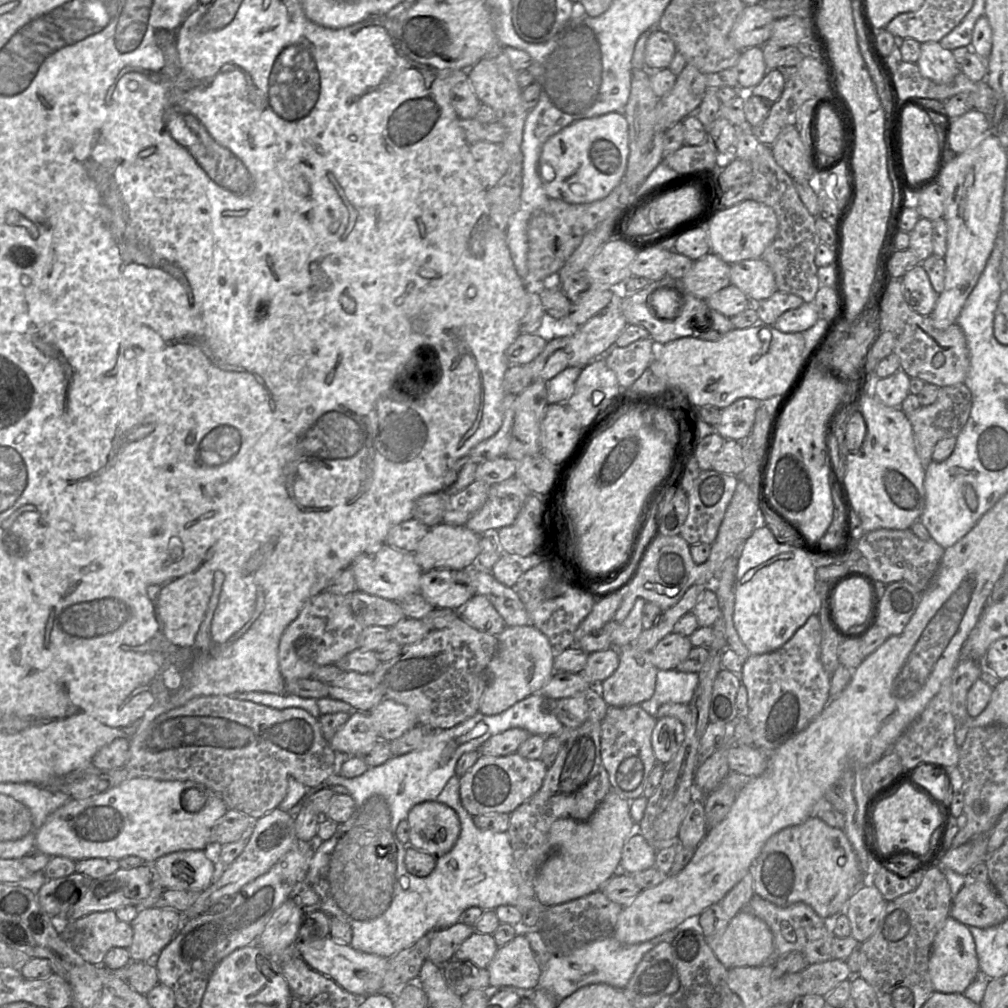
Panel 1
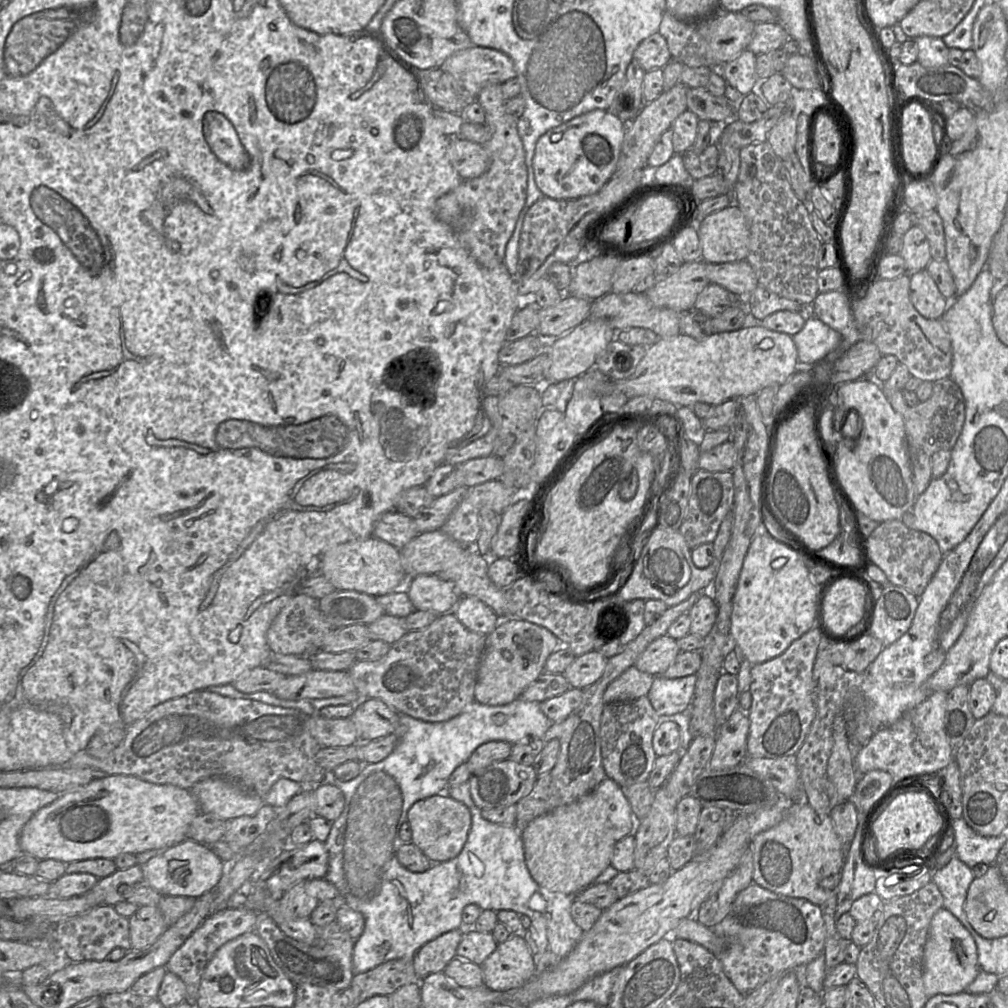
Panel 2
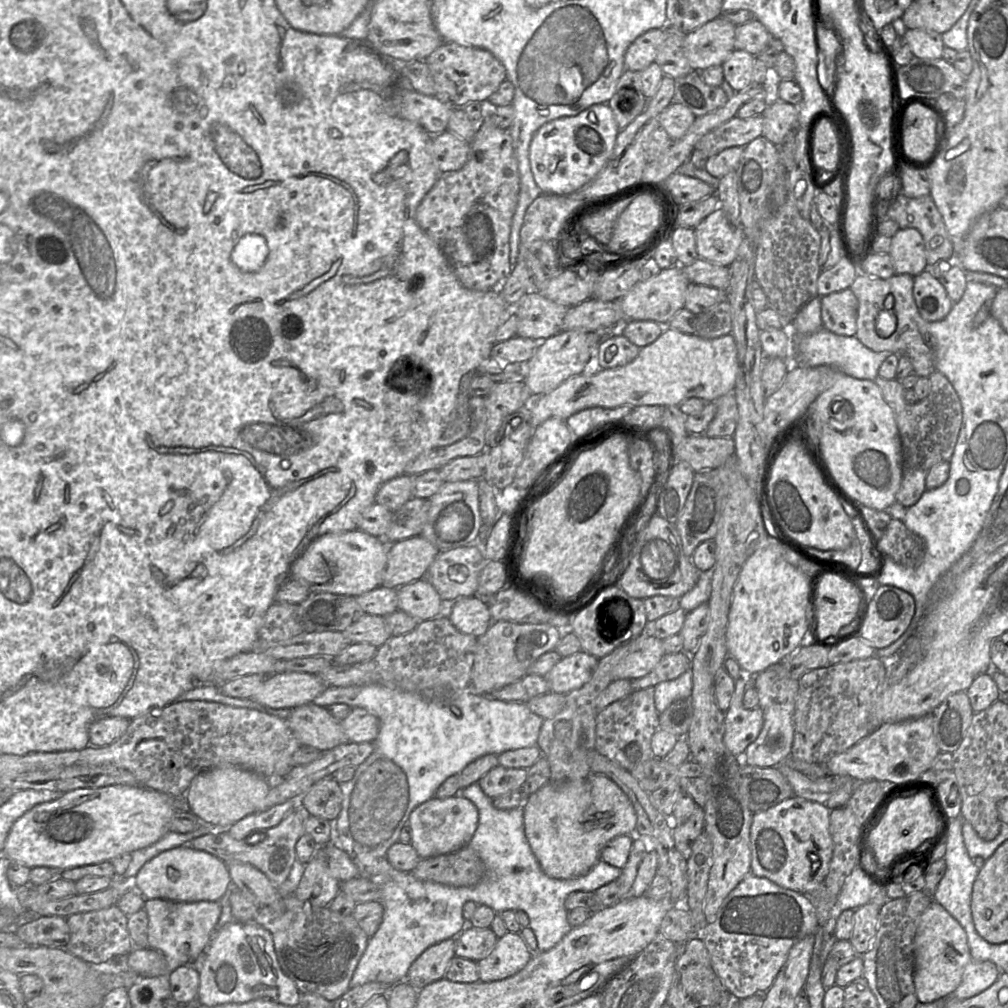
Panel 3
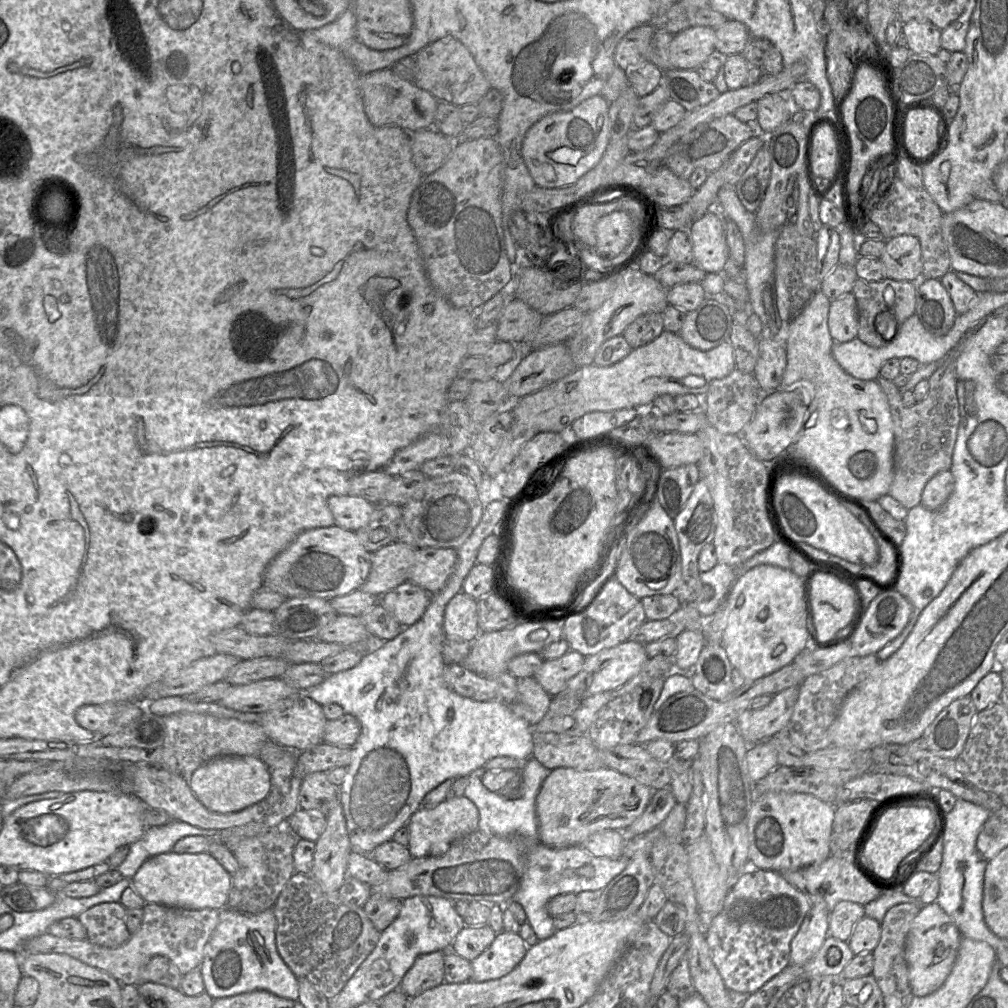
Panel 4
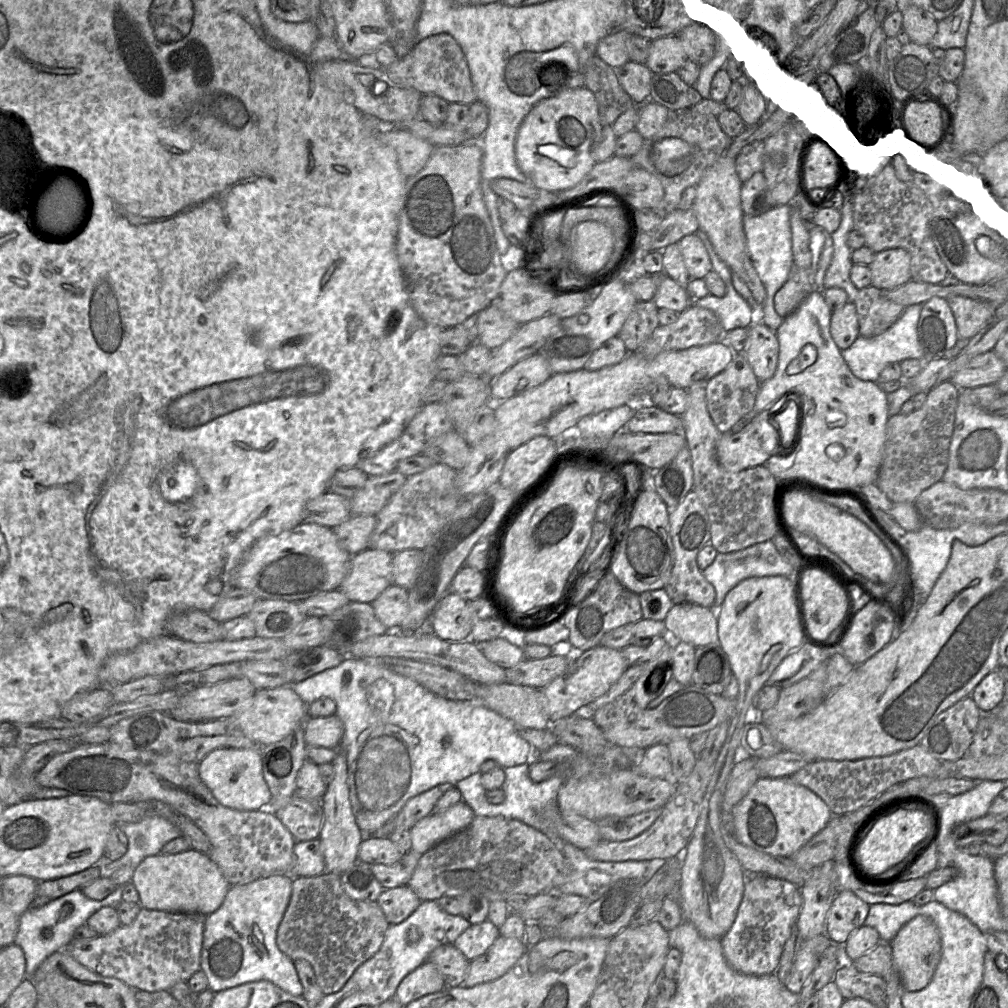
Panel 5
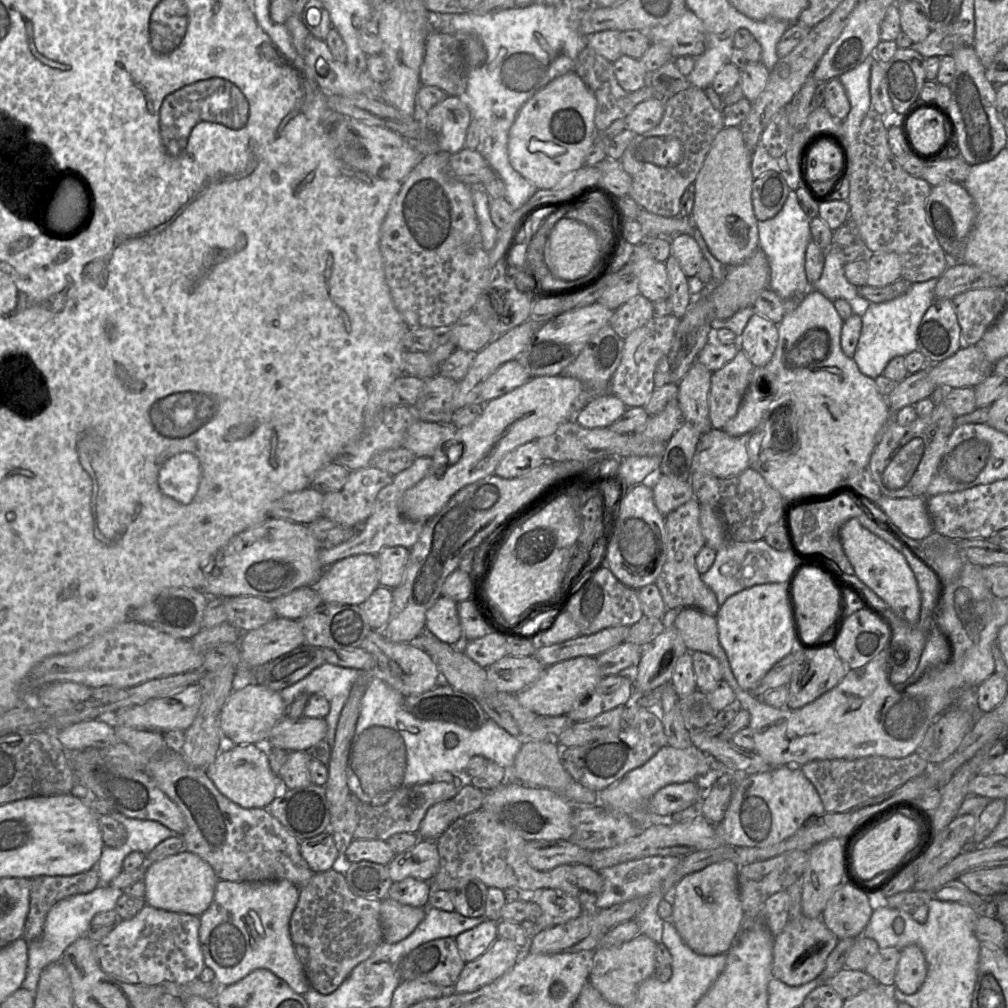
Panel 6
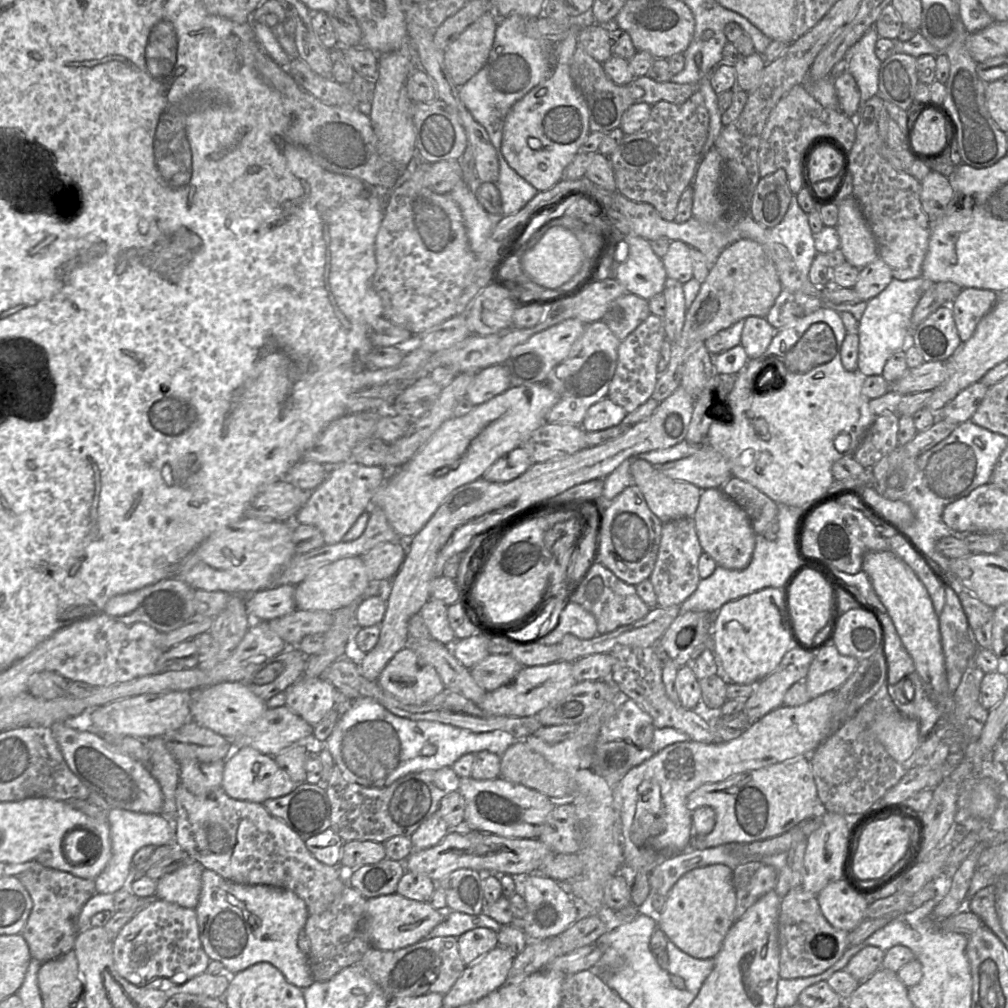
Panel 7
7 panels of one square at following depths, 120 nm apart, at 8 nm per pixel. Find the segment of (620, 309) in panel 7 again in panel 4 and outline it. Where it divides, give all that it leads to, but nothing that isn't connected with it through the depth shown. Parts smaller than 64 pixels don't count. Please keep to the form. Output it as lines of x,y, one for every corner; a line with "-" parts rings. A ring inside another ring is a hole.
648,313
628,325
622,333
622,337
632,349
635,349
652,342
663,331
662,313

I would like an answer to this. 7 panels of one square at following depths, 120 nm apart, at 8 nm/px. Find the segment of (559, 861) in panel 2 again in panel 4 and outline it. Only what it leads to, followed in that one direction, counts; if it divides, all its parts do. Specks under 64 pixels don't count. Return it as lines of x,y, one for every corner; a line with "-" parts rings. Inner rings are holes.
607,767
595,770
555,768
546,777
536,797
538,840
545,846
561,848
581,845
587,837
599,831
624,831
643,813
656,791
634,778

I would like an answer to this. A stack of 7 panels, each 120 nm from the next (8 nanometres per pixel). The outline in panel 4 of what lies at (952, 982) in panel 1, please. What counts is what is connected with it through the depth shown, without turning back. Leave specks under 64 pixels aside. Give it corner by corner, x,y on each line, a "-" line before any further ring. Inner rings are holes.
936,903
921,907
908,931
904,955
912,994
924,997
938,990
952,971
962,934
952,919

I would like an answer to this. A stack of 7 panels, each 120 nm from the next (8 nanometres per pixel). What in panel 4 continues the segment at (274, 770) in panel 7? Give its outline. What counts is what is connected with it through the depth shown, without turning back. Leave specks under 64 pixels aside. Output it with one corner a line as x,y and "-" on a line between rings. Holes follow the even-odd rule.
256,756
214,758
194,770
187,779
199,801
206,808
217,813
225,814
243,810
266,799
271,791
268,766

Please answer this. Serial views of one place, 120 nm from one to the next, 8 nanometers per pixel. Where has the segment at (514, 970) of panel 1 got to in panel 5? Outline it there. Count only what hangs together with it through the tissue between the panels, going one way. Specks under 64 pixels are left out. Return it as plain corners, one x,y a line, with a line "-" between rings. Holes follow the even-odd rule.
499,935
483,955
470,961
466,977
459,986
473,987
500,978
516,964
526,949
525,941

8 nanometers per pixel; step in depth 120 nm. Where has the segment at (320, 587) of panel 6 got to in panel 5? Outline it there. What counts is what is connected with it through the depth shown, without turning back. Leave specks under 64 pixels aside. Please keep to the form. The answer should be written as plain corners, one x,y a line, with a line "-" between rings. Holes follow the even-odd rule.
368,548
351,556
348,572
338,589
351,602
372,603
386,588
393,585
393,579
392,553

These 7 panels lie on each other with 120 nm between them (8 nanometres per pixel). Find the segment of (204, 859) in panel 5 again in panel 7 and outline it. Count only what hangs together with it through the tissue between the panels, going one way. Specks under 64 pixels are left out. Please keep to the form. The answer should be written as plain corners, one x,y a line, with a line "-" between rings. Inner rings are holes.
195,862
178,868
157,880
156,899
195,909
202,889
203,867

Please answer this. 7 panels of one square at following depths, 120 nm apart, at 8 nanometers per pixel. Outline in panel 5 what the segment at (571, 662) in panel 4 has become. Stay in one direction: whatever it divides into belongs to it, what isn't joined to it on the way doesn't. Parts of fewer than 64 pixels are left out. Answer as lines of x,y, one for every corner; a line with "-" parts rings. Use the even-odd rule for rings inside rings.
559,642
552,648
552,655
543,659
523,659
516,666
506,669
506,682
542,689
565,672
572,656
577,653
570,643

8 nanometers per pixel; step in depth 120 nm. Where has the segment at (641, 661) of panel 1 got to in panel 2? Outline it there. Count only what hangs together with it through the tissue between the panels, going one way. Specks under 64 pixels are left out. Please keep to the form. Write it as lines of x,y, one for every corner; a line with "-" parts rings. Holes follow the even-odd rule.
634,665
613,680
603,694
603,702
612,704
648,695
654,676
638,670

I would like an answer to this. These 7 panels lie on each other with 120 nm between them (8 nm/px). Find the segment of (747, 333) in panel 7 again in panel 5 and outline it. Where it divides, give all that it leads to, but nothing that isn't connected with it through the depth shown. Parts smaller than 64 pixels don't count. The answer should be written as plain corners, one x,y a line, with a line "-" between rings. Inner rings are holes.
755,321
749,327
742,352
760,383
768,380
775,374
778,365
779,342
776,331
761,321

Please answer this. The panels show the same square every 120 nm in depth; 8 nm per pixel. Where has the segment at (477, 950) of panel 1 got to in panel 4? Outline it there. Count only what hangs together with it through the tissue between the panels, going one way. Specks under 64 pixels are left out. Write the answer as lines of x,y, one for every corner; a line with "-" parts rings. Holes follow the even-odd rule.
486,923
464,926
453,940
450,950
472,962
494,940
496,932

